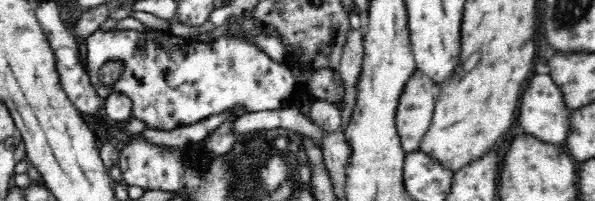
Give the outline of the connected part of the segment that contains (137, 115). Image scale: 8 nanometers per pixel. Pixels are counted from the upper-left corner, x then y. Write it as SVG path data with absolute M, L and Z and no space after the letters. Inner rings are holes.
M98 29L92 31L92 34L87 34L85 42L88 79L92 89L103 101L110 93L127 96L131 100L131 118L140 120L148 130L178 130L184 126L198 124L214 114L226 112L232 106L246 106L249 112L290 109L295 106L293 99L301 91L308 93L315 100L334 104L340 111L344 108L346 88L339 72L335 72L333 68L316 68L300 72L296 66L287 62L274 62L263 50L242 37L223 35L214 41L202 43L157 30L139 32L131 29ZM106 62L122 64L122 76L112 85L102 84L99 80L99 71Z

